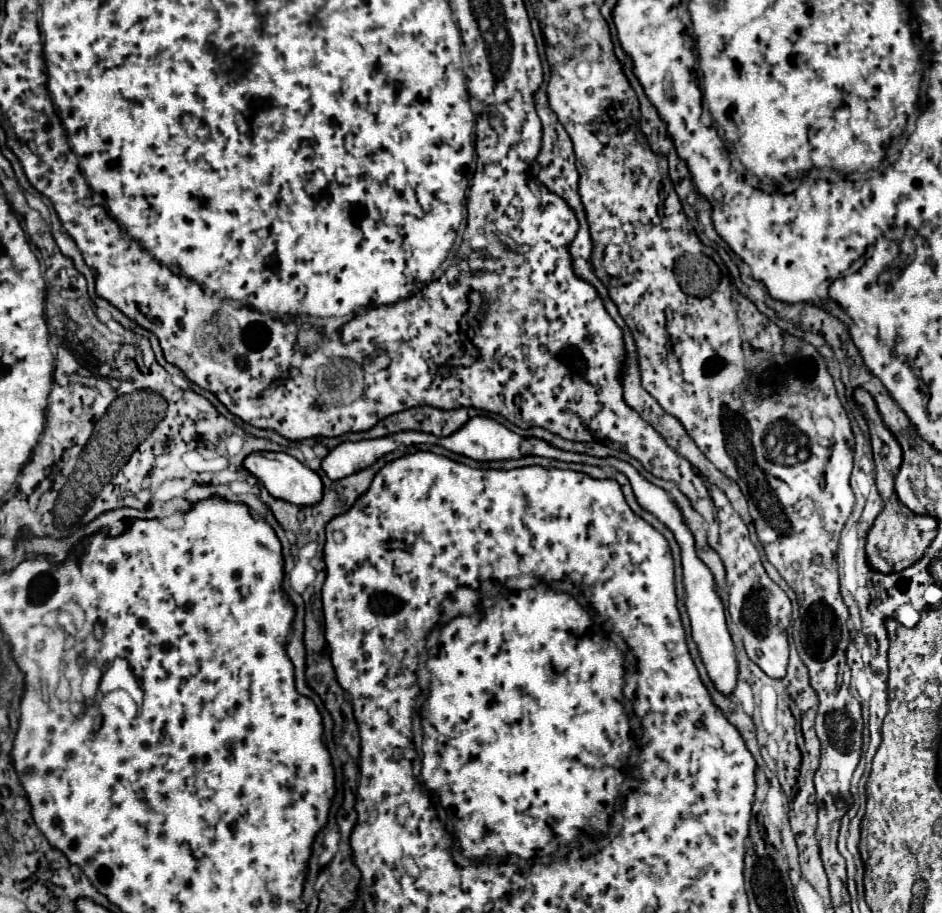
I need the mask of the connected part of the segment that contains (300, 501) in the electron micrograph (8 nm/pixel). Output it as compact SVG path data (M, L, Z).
M255 452L245 458L245 468L263 482L263 486L269 490L271 496L281 498L285 502L297 506L313 506L323 498L321 476L285 452Z

